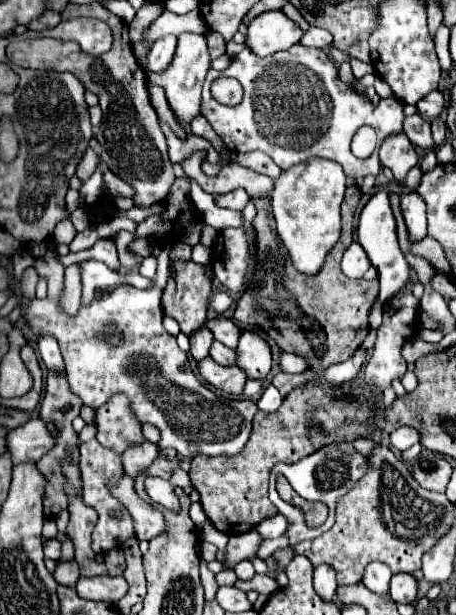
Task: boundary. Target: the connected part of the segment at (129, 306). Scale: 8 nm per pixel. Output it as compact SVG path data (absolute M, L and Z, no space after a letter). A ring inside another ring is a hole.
M156 244L152 250L158 258L154 288L138 290L124 284L104 290L104 294L94 296L90 304L82 304L76 316L66 314L60 306L64 294L64 266L56 260L54 252L48 252L44 260L40 258L36 262L40 278L48 280L48 296L42 300L34 298L28 304L26 320L38 336L48 332L58 338L70 388L72 392L78 392L86 406L100 408L114 394L126 394L132 414L140 420L140 424L150 422L160 430L162 438L158 448L174 448L180 456L188 458L194 458L196 454L234 456L248 442L252 418L258 406L248 398L234 400L228 396L218 396L198 382L188 364L188 356L178 348L176 338L164 330L160 294L168 282L168 252L170 244ZM110 322L124 334L122 346L110 348L100 338L102 326Z

